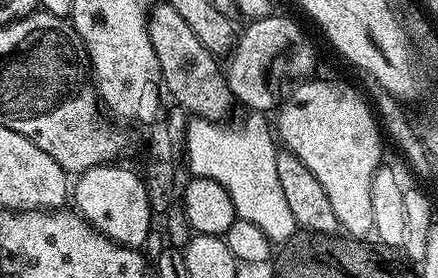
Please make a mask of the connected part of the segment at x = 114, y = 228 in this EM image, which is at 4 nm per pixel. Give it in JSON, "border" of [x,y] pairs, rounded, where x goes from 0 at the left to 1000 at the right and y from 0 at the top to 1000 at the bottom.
{"border":[[[263,583],[235,586],[180,619],[160,687],[160,730],[176,773],[212,824],[279,888],[326,892],[338,842],[352,827],[352,777],[326,640],[292,601]]]}

